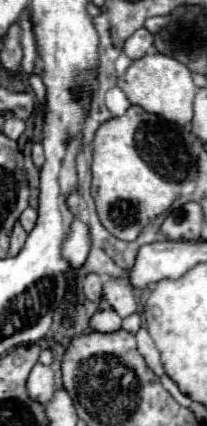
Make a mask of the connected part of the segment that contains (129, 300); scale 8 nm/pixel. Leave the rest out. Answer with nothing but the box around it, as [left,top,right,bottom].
[103,278,137,318]

